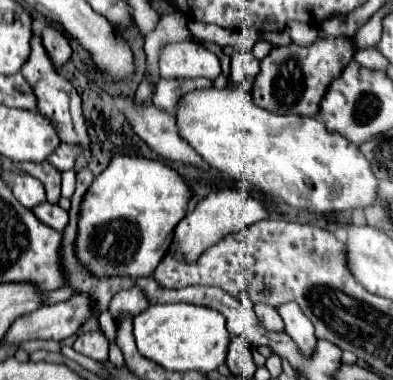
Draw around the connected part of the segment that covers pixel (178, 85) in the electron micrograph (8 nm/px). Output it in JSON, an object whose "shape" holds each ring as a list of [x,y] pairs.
{"shape":[[[160,78],[158,84],[156,84],[156,92],[152,96],[152,104],[166,110],[166,112],[172,112],[174,106],[178,106],[178,100],[186,94],[186,92],[192,92],[192,90],[198,90],[198,88],[210,88],[214,82],[210,78],[190,78],[190,80],[180,80],[180,78],[174,78],[174,80],[166,80],[166,78]]]}

